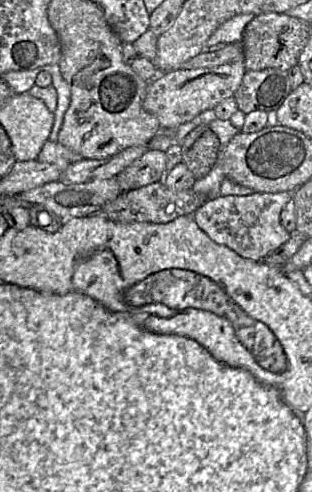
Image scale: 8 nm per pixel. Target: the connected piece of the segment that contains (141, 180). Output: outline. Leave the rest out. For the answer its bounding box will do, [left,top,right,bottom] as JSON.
[116,150,167,192]

